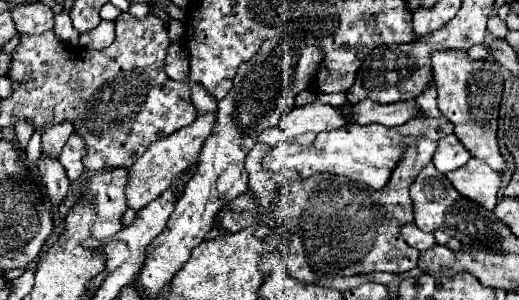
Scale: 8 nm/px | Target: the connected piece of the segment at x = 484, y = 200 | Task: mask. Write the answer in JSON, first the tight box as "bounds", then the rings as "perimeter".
{"bounds":[447,159,501,209],"perimeter":[[[469,159],[465,167],[449,171],[447,179],[463,197],[487,209],[495,207],[501,179],[499,173],[495,173],[487,163],[483,163],[483,159]]]}

